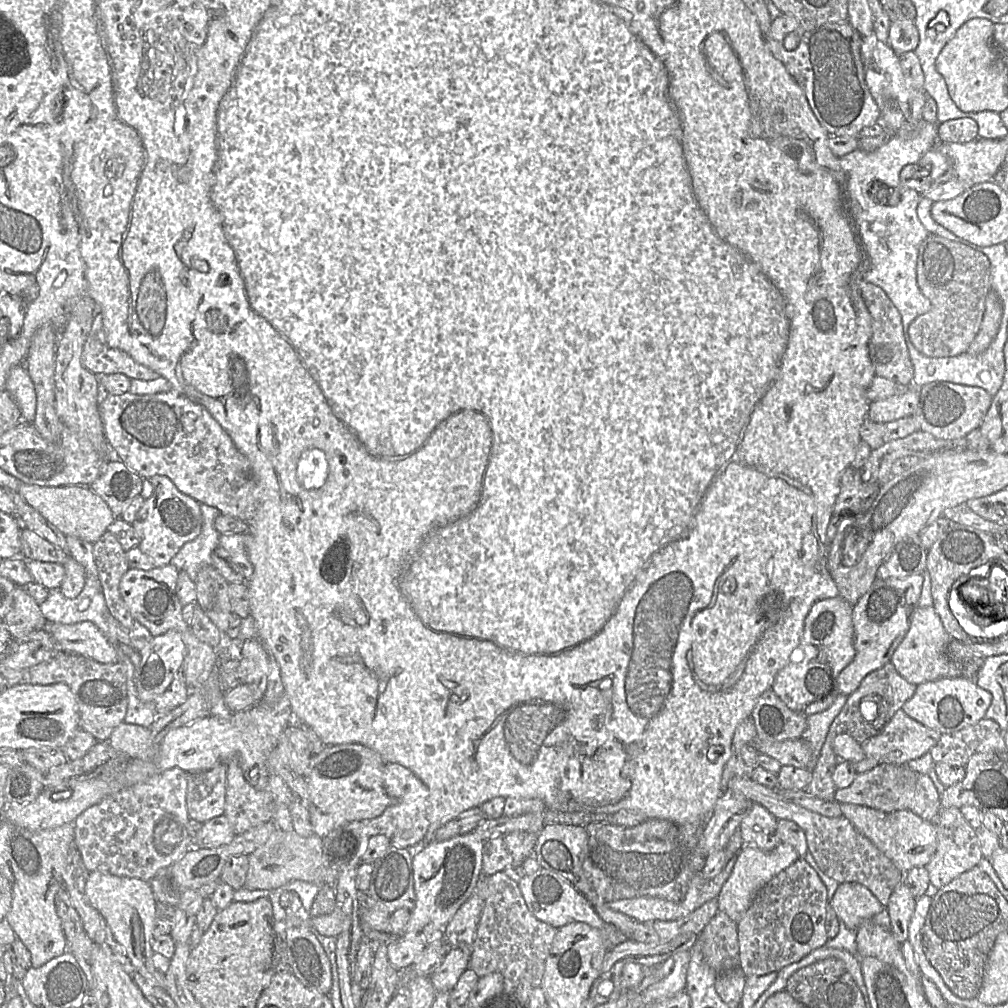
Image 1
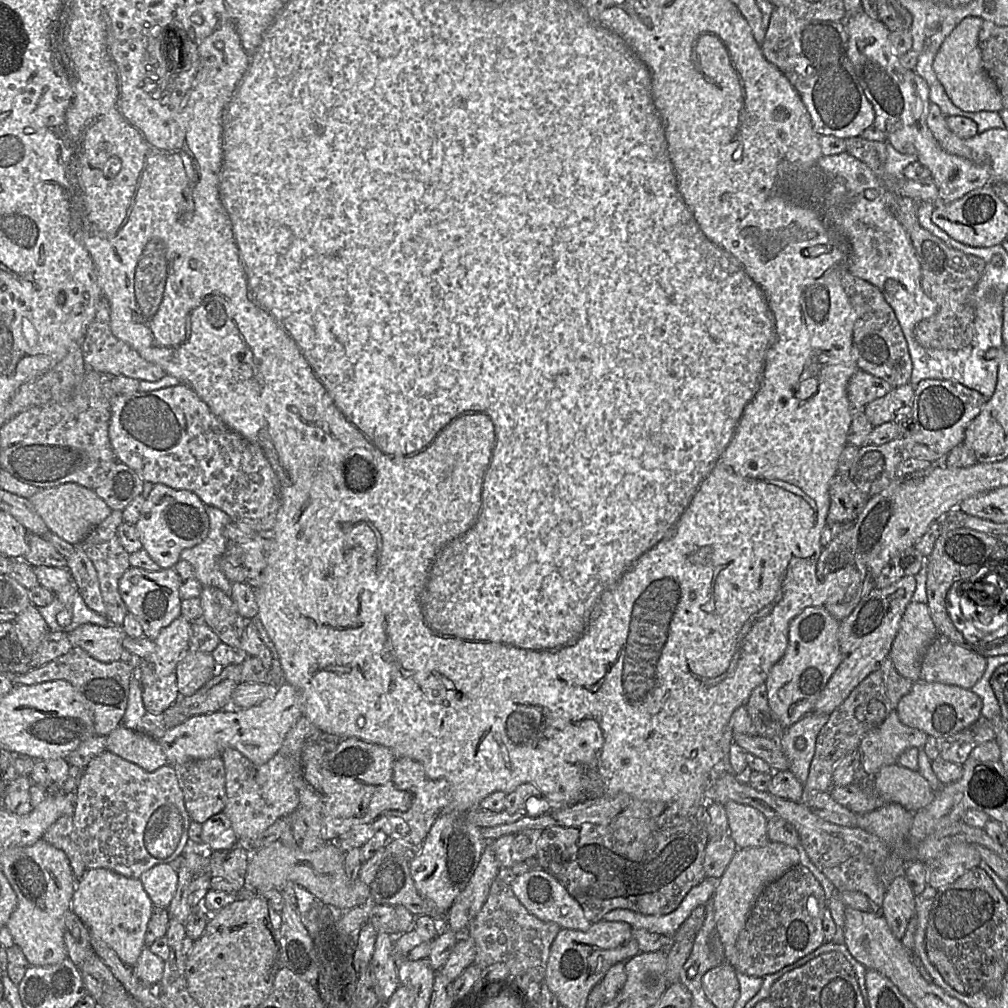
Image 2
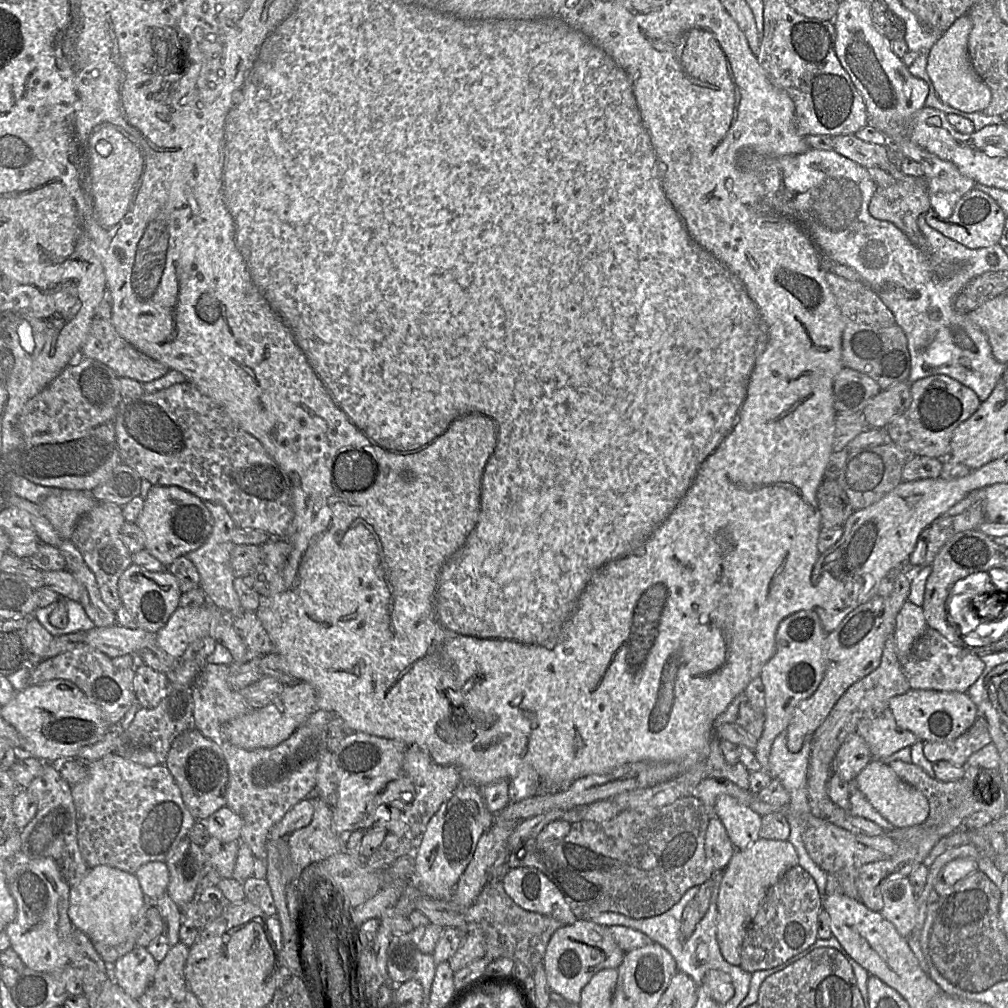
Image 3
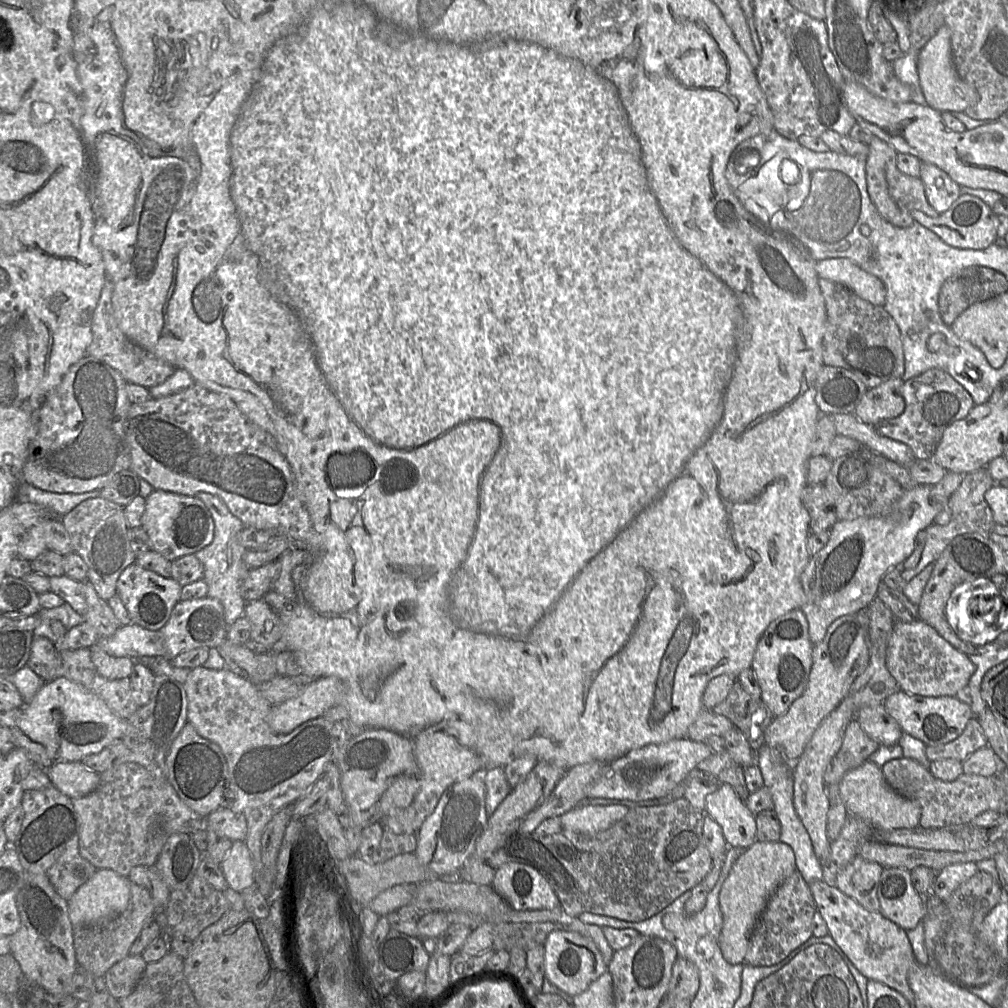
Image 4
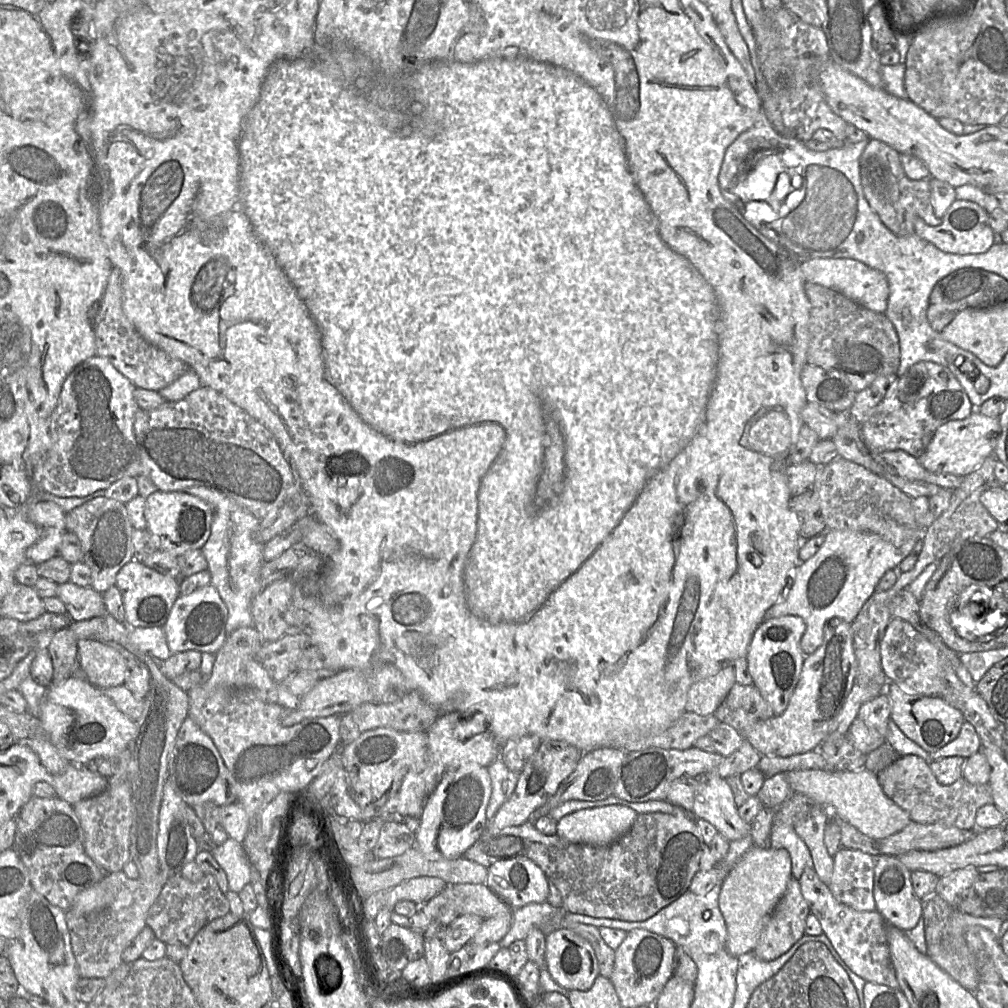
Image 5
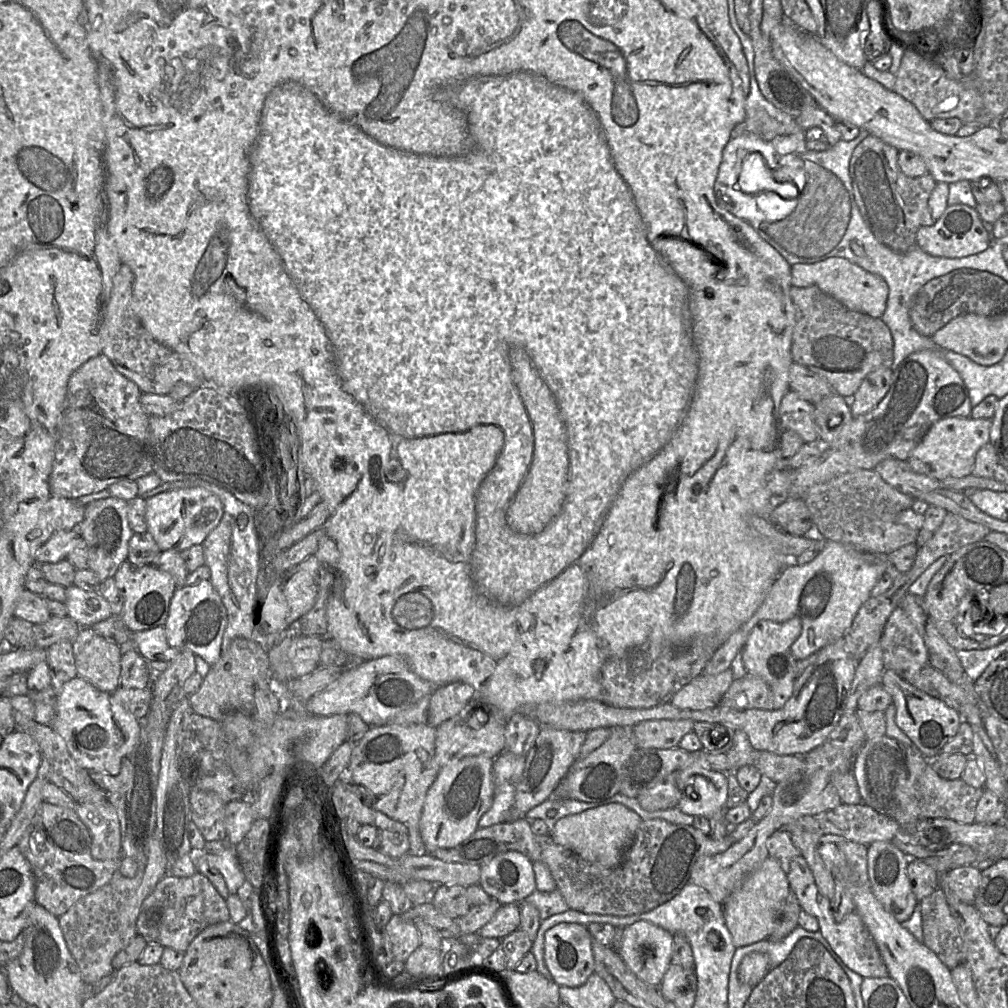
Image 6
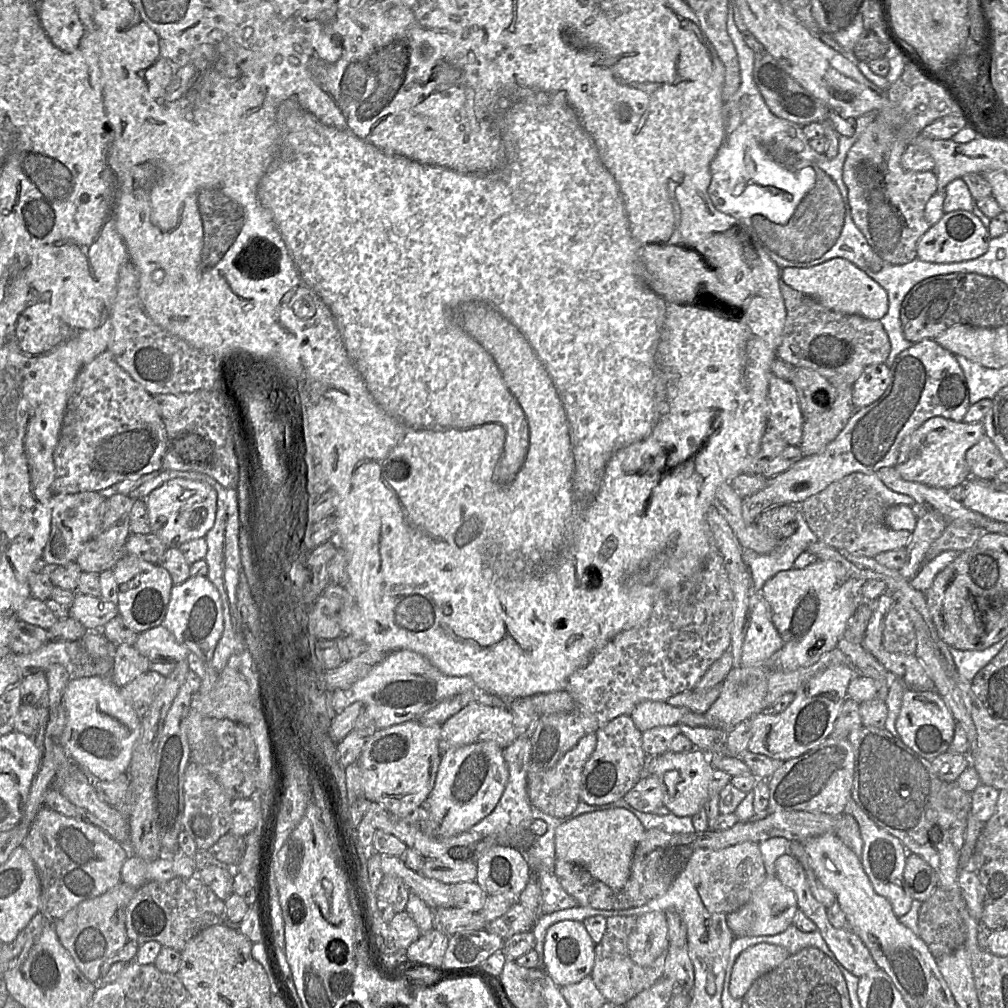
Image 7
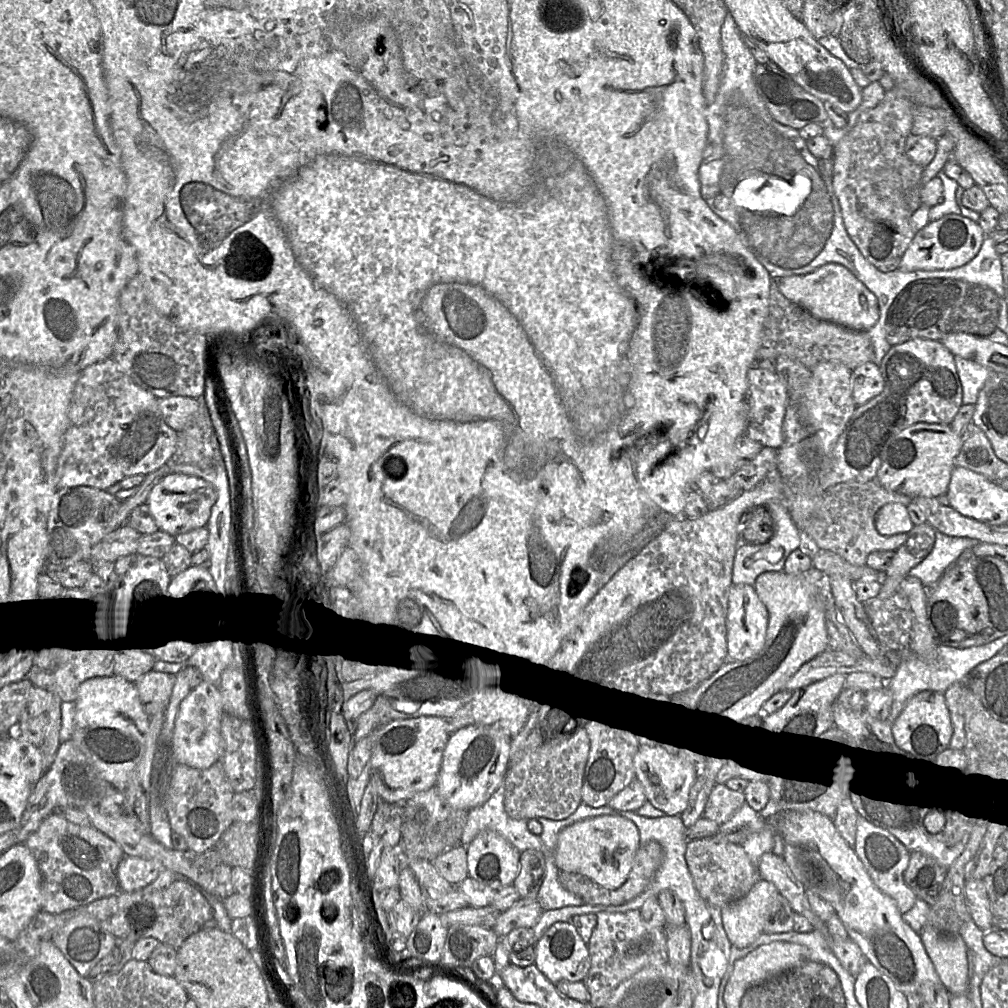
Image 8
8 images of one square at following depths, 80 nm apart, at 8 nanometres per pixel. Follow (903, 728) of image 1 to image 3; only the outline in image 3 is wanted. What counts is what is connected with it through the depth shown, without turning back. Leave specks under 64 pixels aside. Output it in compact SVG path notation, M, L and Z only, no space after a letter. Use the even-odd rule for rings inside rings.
M890 709L876 718L860 720L856 732L869 746L872 759L876 760L883 760L919 741L912 732L897 725Z

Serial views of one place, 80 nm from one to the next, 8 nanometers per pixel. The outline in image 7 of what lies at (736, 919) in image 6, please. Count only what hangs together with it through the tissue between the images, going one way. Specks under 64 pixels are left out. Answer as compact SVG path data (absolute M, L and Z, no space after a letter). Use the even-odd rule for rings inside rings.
M773 873L767 874L765 880L752 895L750 902L754 907L754 920L749 930L749 937L779 934L794 924L799 912L794 892L784 886Z

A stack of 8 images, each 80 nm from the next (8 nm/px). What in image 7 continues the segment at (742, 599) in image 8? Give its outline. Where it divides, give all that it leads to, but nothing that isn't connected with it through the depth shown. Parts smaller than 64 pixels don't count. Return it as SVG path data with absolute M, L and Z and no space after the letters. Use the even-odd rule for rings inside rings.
M754 592L751 596L748 627L743 641L741 664L744 666L765 664L783 645L772 621L771 607L761 592Z

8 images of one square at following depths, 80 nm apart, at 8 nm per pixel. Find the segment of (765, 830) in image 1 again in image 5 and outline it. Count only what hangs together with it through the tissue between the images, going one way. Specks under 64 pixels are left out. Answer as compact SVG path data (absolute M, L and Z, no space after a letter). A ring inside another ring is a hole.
M706 772L695 780L694 804L689 812L694 818L710 822L729 842L751 835L751 823L740 817L732 790L724 778Z

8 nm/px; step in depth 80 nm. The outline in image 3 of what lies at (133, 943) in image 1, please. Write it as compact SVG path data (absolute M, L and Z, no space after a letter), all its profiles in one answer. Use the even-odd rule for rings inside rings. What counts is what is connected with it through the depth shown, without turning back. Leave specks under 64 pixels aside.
M99 865L70 889L68 915L73 926L87 934L92 942L117 946L126 941L136 916L147 902L134 874Z

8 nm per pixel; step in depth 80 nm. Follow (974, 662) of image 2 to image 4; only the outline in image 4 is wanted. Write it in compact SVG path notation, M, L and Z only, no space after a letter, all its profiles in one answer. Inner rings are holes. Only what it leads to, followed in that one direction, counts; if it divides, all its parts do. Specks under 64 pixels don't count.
M896 620L886 650L886 666L904 692L920 696L956 696L966 687L975 665L923 620Z

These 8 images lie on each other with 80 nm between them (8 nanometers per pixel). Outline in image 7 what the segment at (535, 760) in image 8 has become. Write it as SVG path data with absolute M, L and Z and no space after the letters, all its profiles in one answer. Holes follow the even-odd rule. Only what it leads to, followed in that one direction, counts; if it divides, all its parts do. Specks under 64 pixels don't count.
M595 732L585 735L543 776L539 784L533 781L528 791L530 804L553 817L563 818L571 815L581 801L580 783L583 767L593 753L596 743Z

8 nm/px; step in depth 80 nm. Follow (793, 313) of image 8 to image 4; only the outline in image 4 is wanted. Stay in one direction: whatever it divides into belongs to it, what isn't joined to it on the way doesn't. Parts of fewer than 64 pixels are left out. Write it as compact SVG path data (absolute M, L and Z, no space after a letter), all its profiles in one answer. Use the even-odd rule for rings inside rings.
M819 278L826 308L823 336L823 361L826 366L839 367L854 373L868 389L894 378L902 378L905 359L900 330L885 310L851 291L846 286Z

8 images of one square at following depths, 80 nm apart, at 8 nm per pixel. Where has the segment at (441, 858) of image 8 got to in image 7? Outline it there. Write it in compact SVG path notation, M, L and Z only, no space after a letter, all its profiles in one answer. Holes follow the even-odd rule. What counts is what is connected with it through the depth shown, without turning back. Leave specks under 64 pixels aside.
M425 858L419 871L422 875L447 885L476 881L477 865L454 859Z

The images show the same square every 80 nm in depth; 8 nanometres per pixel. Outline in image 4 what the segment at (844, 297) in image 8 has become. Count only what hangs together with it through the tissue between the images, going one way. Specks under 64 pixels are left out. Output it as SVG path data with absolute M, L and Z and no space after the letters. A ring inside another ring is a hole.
M828 258L815 262L819 278L842 284L860 298L884 306L886 288L876 276L864 271L848 258Z

